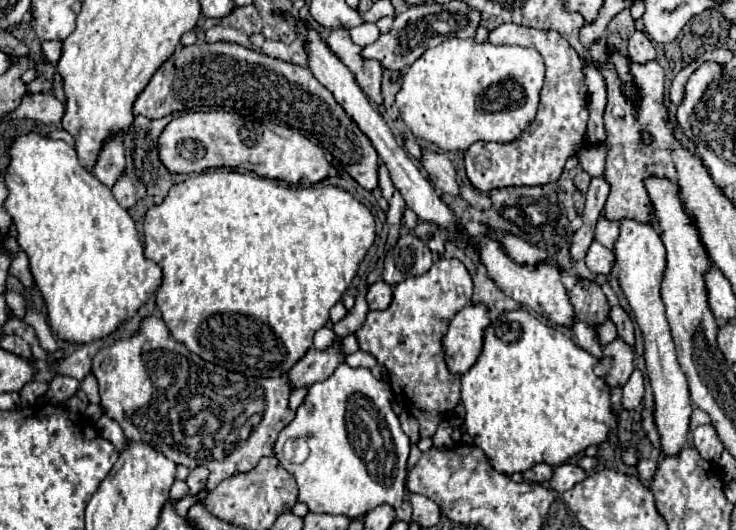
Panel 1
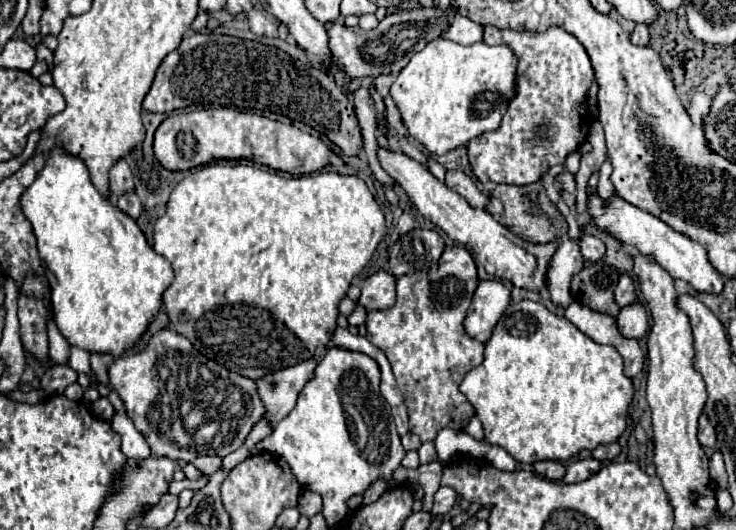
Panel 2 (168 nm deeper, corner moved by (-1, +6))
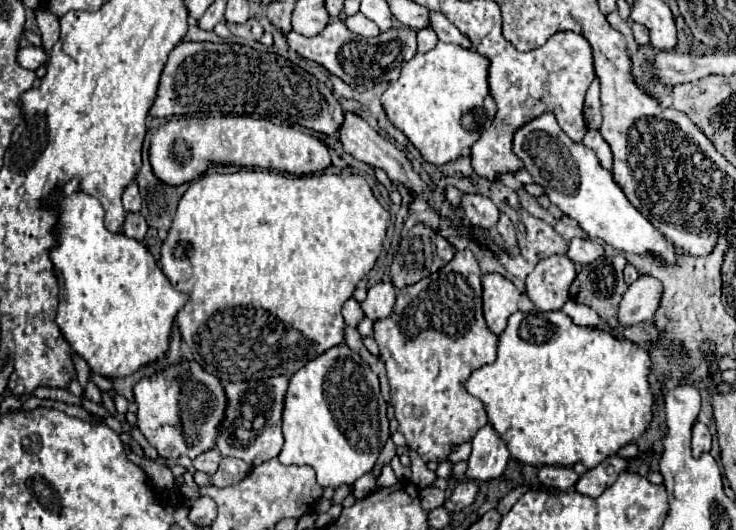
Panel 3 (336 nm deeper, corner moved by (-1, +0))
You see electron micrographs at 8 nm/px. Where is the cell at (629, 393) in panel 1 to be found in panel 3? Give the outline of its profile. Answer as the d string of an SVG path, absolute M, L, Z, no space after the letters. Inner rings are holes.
M573 300L565 302L563 308L561 308L577 326L583 326L583 328L595 328L595 330L603 330L603 332L611 332L615 336L619 336L605 320L601 320L601 316L593 310L593 308L587 308L583 304L575 304Z

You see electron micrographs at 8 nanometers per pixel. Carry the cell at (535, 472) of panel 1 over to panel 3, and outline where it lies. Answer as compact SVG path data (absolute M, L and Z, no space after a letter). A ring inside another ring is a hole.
M543 466L539 468L537 478L541 480L543 486L557 490L569 490L575 486L575 480L579 480L573 468L565 468L565 466Z

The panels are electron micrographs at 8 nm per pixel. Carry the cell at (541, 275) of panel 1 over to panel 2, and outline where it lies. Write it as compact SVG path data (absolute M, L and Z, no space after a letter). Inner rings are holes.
M377 146L377 160L381 168L407 192L409 200L415 204L415 208L429 218L435 226L439 226L451 240L457 240L459 244L465 244L471 248L477 256L477 260L485 266L485 270L501 280L509 280L513 286L527 288L527 290L543 290L545 288L545 274L549 268L549 260L557 248L557 240L549 244L531 244L523 238L509 232L501 222L497 222L487 210L475 210L471 208L463 196L455 194L451 188L447 188L443 182L439 182L427 166L419 164L417 160L409 158L403 152L395 152L391 148L379 148Z

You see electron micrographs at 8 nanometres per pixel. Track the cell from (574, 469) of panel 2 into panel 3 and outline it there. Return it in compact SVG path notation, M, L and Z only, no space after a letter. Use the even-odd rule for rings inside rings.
M609 456L605 458L605 462L597 464L595 468L587 470L575 484L575 490L579 494L585 494L585 496L599 496L607 486L611 486L619 472L627 468L627 460L625 458L619 458L619 456Z

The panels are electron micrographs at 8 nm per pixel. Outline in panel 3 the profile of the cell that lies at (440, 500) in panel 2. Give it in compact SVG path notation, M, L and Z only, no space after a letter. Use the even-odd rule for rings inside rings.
M471 480L459 482L459 484L455 486L453 494L445 500L443 508L449 510L449 512L459 512L461 508L469 506L469 504L475 500L475 496L477 496L477 484L475 484L475 482L471 482Z

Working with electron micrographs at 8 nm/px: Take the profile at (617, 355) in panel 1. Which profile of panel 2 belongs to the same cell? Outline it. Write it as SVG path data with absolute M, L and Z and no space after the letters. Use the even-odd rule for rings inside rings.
M631 302L631 306L623 306L617 316L619 332L627 338L643 338L647 332L647 312L641 302Z

